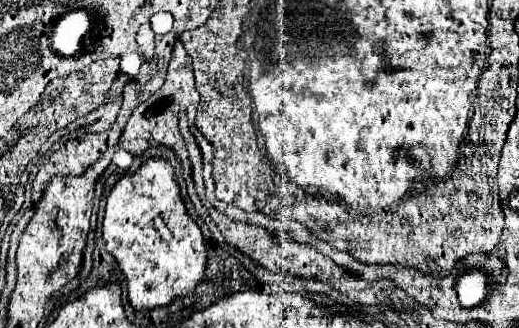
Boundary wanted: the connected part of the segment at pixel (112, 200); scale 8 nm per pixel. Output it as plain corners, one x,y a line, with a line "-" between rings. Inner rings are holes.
148,158
134,174
124,174
114,184
106,200
102,236
108,252
116,258
122,274
126,276
128,300
136,310
166,306
174,296
186,296
194,292
196,284
204,278
204,266
206,266
204,238
198,224
188,216
187,212
172,164
164,158

